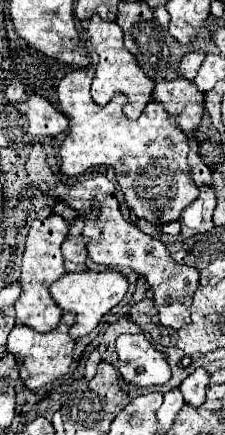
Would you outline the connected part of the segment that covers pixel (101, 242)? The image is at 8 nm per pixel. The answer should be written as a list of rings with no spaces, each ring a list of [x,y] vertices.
[[[124,223],[124,235],[126,237],[106,237],[106,239],[88,237],[88,245],[86,245],[88,257],[98,265],[122,267],[122,269],[130,267],[138,275],[146,277],[146,281],[154,293],[154,301],[160,311],[162,325],[180,329],[184,323],[190,323],[190,305],[192,305],[194,291],[198,287],[198,271],[194,267],[174,263],[166,245],[160,239],[148,237],[146,233],[138,231],[132,223]]]

